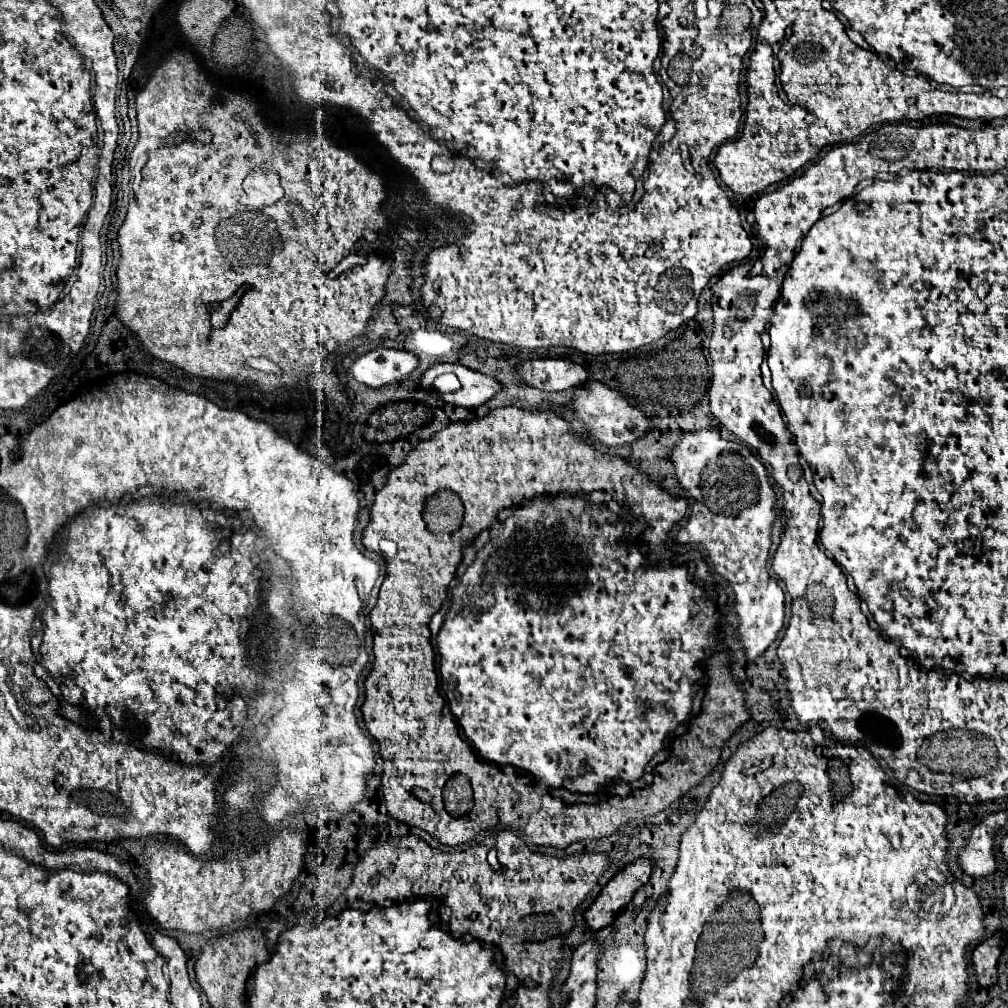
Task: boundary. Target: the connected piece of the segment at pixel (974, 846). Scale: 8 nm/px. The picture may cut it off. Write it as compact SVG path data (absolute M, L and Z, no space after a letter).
M983 822L973 828L967 848L959 854L959 864L965 868L967 874L991 876L999 870L999 864L993 852L993 834L995 830L991 830L991 836L989 836L989 830Z

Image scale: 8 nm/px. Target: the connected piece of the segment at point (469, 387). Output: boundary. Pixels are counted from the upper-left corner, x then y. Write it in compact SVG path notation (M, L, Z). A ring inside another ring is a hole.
M435 364L433 368L429 368L423 378L421 378L421 386L425 388L431 388L435 378L445 374L445 372L453 372L459 382L461 382L461 388L455 390L455 392L449 392L449 394L443 394L443 392L437 392L437 396L453 406L463 406L463 408L477 408L481 404L485 404L487 400L491 400L503 386L487 376L487 374L481 374L481 372L475 372L475 370L469 370L467 366L461 366L461 364Z

